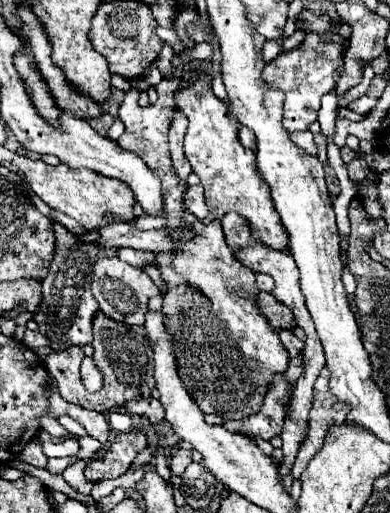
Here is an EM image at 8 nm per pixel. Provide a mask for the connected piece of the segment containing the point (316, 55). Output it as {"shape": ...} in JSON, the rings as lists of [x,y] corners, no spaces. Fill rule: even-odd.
{"shape":[[[327,16],[319,18],[317,26],[319,26],[317,34],[309,34],[299,48],[277,56],[273,62],[265,66],[261,74],[261,78],[269,88],[285,92],[283,126],[287,132],[307,130],[317,120],[317,112],[321,108],[321,96],[327,94],[337,84],[337,76],[341,76],[343,44],[347,40],[335,32],[339,24],[333,24]]]}

